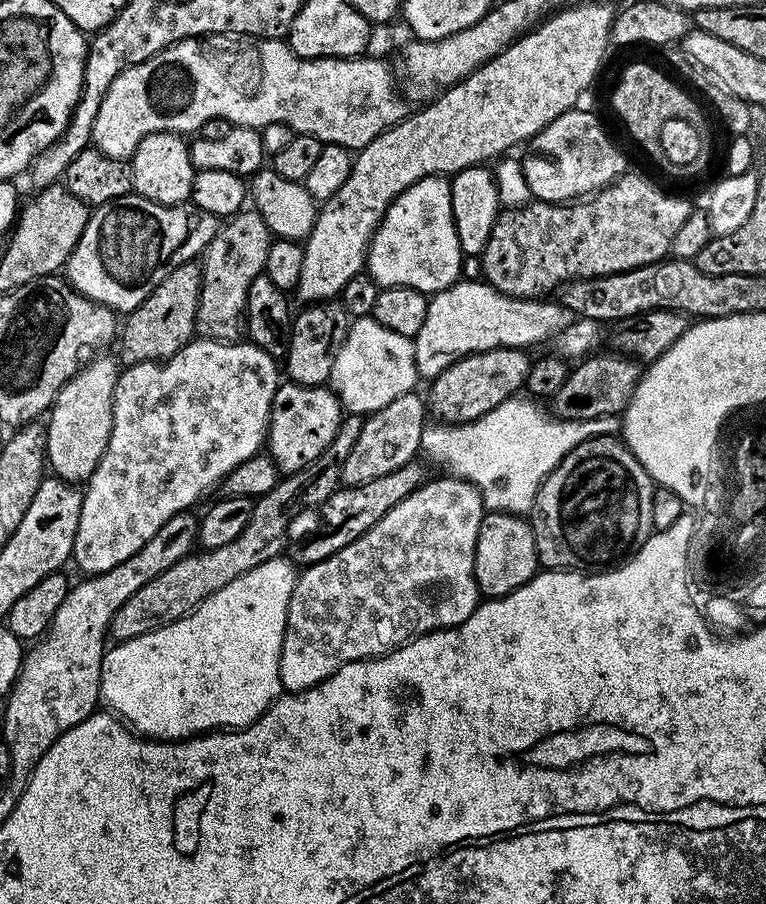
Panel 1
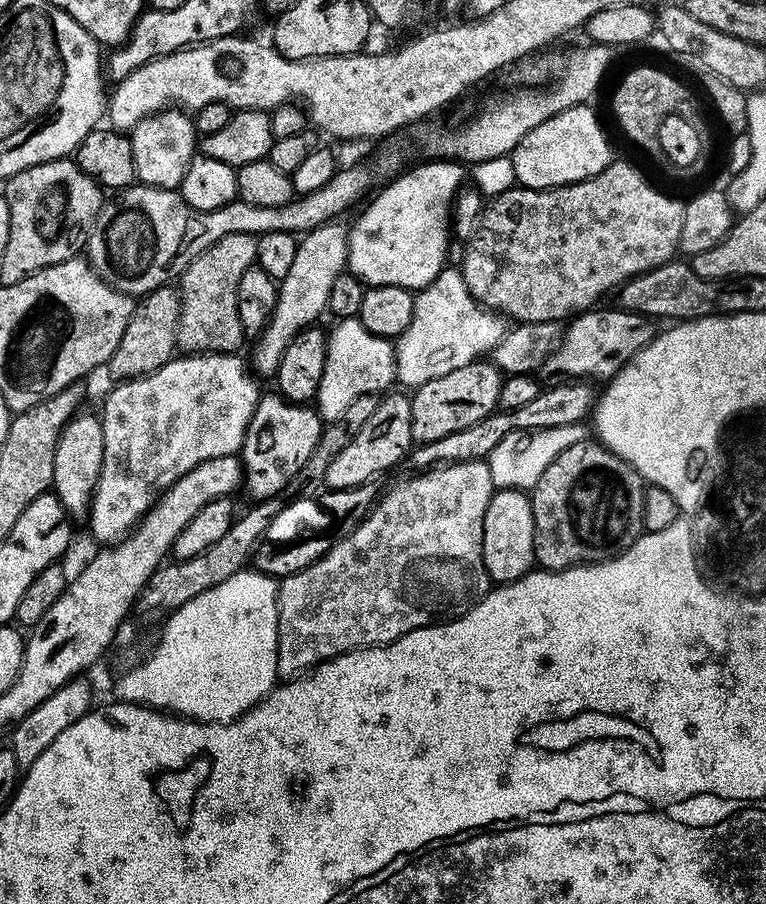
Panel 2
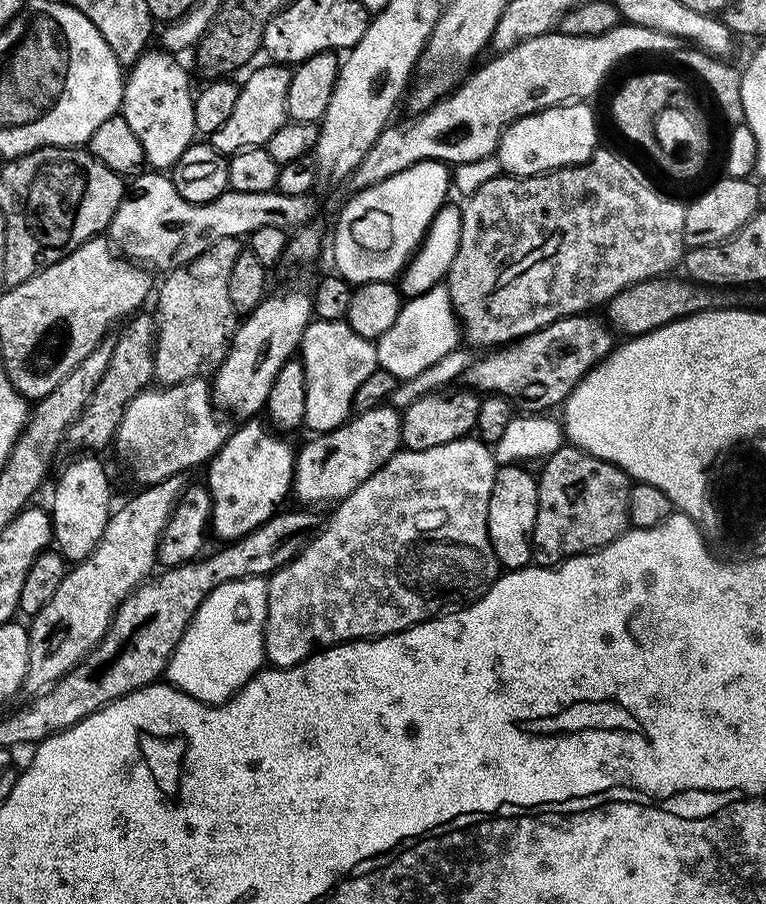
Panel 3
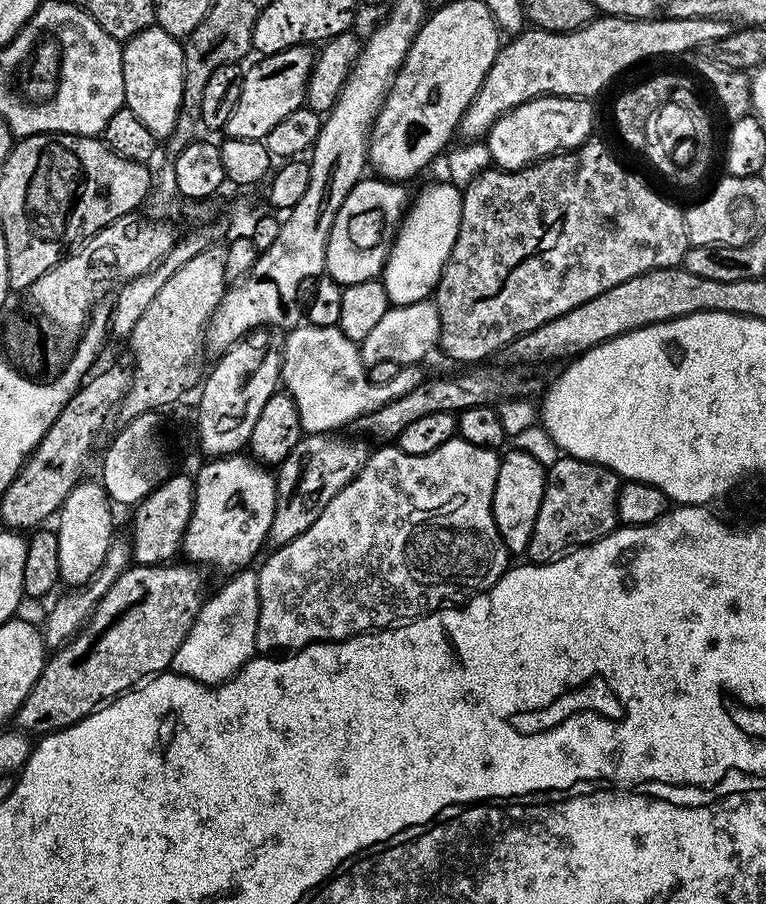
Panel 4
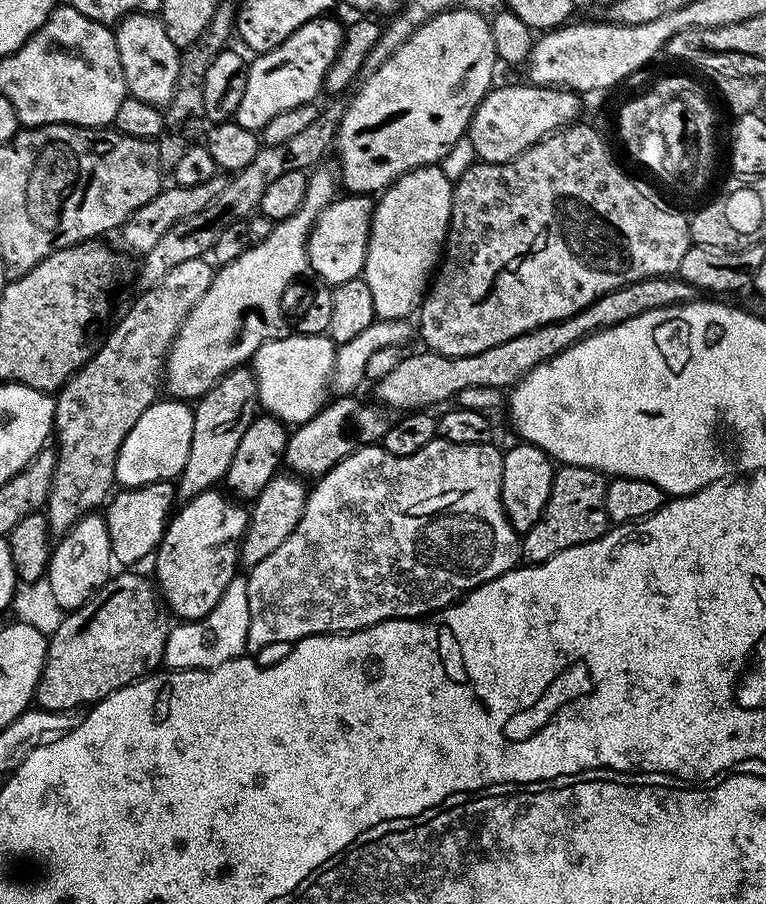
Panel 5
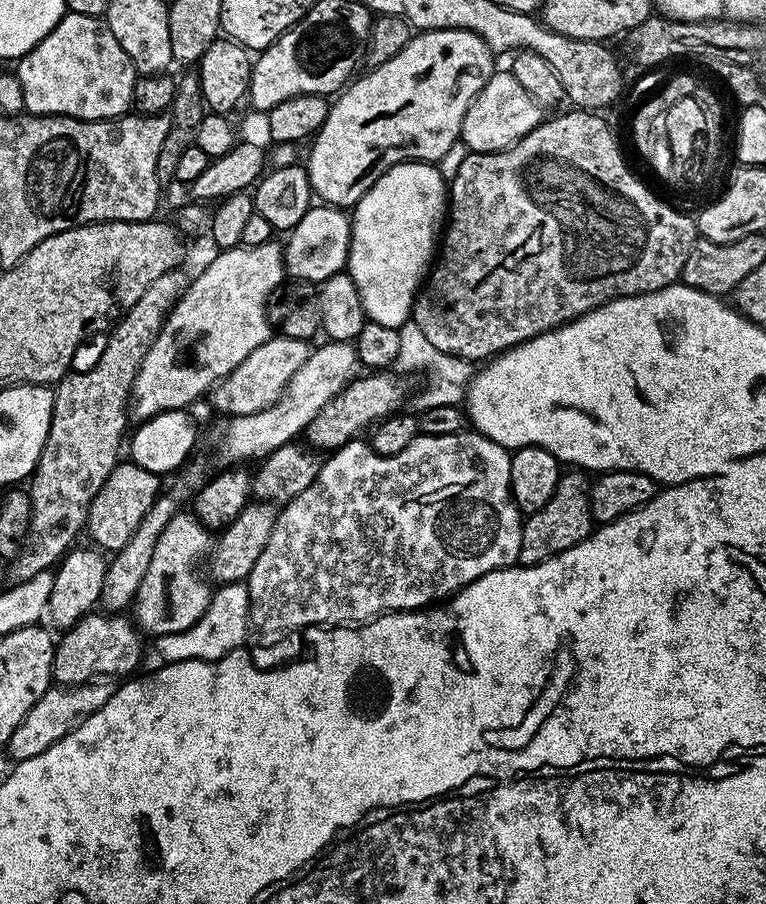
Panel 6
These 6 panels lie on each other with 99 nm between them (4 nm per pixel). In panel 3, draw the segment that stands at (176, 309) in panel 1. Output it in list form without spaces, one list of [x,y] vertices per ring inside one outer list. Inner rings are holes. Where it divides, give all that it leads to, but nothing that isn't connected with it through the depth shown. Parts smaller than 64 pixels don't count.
[[[133,315],[119,329],[120,336],[115,337],[114,354],[110,354],[110,366],[106,366],[106,374],[102,374],[102,382],[98,382],[82,414],[78,414],[75,422],[68,427],[67,443],[72,443],[76,448],[84,447],[85,453],[99,453],[101,451],[99,448],[104,448],[107,444],[109,447],[115,441],[116,431],[122,422],[122,414],[126,406],[153,383],[156,321],[151,315],[144,315]]]

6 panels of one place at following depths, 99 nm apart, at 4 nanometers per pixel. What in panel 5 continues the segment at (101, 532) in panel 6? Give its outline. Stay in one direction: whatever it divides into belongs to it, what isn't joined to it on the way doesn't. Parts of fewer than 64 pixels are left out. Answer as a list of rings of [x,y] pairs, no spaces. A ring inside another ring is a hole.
[[[159,480],[141,488],[121,487],[119,491],[107,501],[102,515],[106,530],[110,534],[113,561],[117,565],[124,564],[120,566],[136,566],[139,560],[144,560],[147,556],[149,559],[155,553],[160,539],[164,537],[164,530],[168,527],[168,521],[178,500],[176,484],[170,480]]]

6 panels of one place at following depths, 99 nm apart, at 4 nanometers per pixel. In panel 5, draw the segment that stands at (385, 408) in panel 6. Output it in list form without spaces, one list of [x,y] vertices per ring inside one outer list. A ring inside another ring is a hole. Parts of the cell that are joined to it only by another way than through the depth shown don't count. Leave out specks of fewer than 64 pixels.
[[[679,275],[655,276],[642,282],[630,282],[610,294],[602,294],[590,306],[586,306],[578,314],[570,318],[562,318],[557,324],[547,324],[541,328],[530,330],[526,334],[518,334],[518,338],[510,338],[510,342],[502,342],[502,346],[490,346],[490,350],[482,350],[482,354],[469,356],[443,356],[431,350],[419,350],[413,356],[401,355],[398,366],[386,374],[386,378],[375,381],[375,403],[389,409],[407,414],[413,410],[428,410],[431,404],[440,404],[443,400],[457,397],[470,386],[494,386],[506,390],[534,366],[557,356],[562,350],[578,343],[583,336],[592,332],[601,332],[604,328],[624,322],[646,310],[665,308],[675,304],[689,304],[697,299],[698,290]]]

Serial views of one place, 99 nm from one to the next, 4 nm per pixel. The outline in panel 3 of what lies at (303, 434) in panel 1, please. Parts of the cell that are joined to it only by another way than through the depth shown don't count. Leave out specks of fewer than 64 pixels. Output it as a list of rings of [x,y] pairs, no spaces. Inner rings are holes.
[[[248,418],[241,428],[233,427],[224,445],[208,461],[206,487],[212,499],[213,533],[221,536],[221,541],[235,542],[262,526],[271,516],[275,516],[280,504],[290,496],[292,475],[296,469],[296,452],[287,444],[283,435],[277,434],[267,423],[259,424],[259,419]]]

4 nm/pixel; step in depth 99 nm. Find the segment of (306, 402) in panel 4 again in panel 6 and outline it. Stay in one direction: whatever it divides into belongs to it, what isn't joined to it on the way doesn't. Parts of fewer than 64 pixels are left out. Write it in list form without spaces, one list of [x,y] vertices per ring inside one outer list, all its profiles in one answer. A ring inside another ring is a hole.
[[[283,334],[273,335],[267,340],[242,366],[238,366],[220,381],[210,393],[210,401],[220,412],[225,412],[225,417],[245,416],[246,414],[258,414],[258,410],[266,410],[280,395],[284,393],[284,387],[294,378],[294,374],[308,357],[310,348],[303,340],[295,340]]]

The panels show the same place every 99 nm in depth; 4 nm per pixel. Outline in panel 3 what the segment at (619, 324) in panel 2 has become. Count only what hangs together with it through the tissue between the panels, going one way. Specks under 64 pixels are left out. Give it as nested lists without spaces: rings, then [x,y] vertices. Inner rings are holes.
[[[596,314],[563,316],[503,350],[481,355],[464,372],[463,383],[480,394],[505,396],[517,409],[528,414],[559,409],[584,375],[612,353],[613,329],[601,317],[600,320]]]

